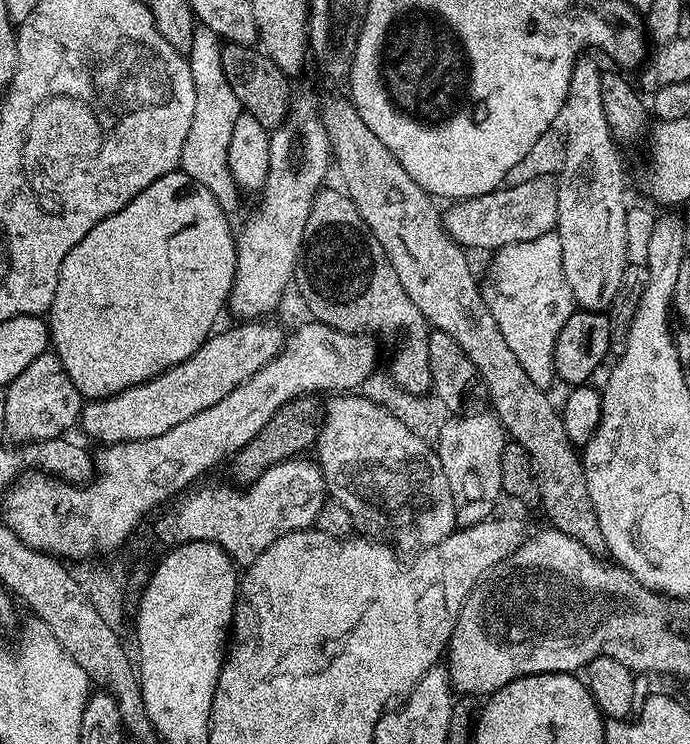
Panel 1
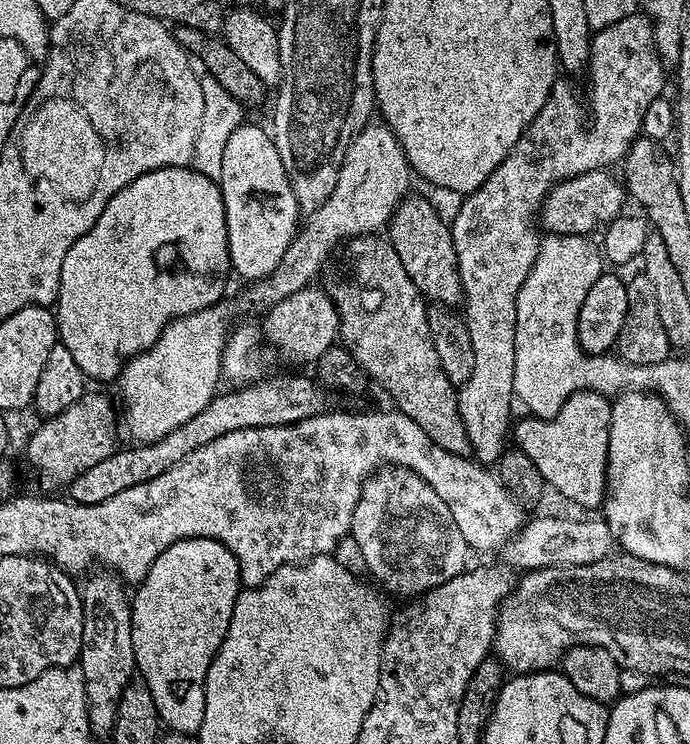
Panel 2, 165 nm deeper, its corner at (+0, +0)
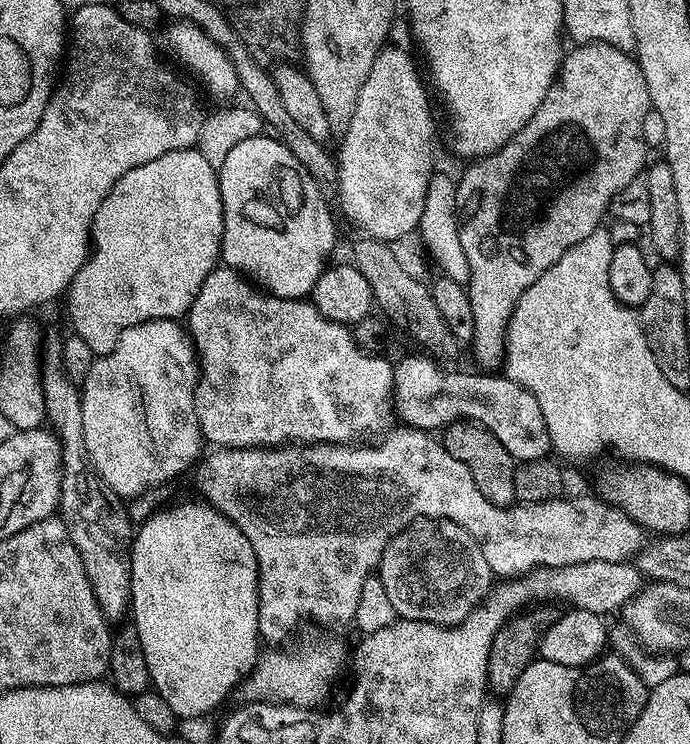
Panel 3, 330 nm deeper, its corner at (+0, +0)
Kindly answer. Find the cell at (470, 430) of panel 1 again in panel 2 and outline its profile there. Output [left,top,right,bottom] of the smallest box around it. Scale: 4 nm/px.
[450,14,665,466]

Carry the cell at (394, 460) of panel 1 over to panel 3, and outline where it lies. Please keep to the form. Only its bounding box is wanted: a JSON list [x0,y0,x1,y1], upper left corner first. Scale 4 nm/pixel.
[378,518,494,626]

